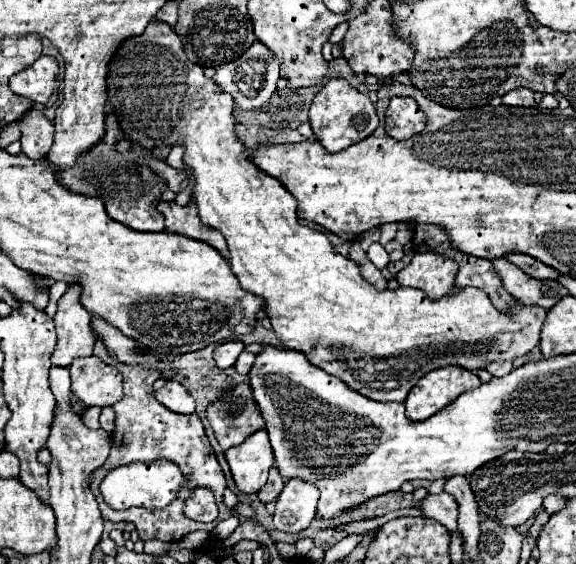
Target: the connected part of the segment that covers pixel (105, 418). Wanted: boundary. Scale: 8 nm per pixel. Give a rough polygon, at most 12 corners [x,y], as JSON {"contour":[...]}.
{"contour":[[103,408],[100,427],[107,432],[115,428],[113,408]]}

